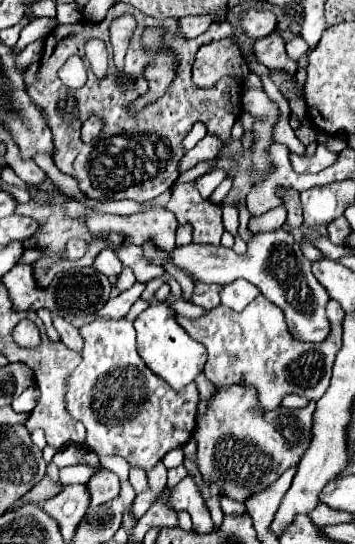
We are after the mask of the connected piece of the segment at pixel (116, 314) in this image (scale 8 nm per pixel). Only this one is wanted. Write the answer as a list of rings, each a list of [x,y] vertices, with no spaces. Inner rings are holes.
[[[135,283],[131,289],[127,289],[127,291],[123,291],[121,295],[109,299],[109,301],[101,307],[101,311],[95,311],[95,315],[97,315],[97,317],[105,317],[105,319],[123,319],[123,317],[127,315],[129,307],[139,299],[139,295],[141,295],[143,289],[145,289],[143,283]]]

